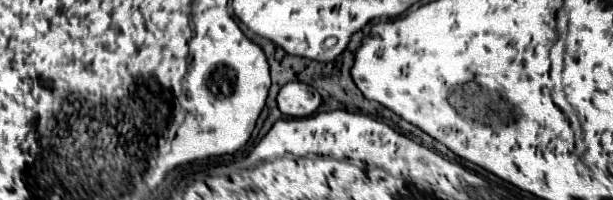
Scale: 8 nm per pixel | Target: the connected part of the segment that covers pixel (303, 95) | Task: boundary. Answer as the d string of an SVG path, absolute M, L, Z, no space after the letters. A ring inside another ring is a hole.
M289 82L279 90L277 96L279 110L285 116L311 116L319 108L319 94L315 88L303 84L303 82Z

